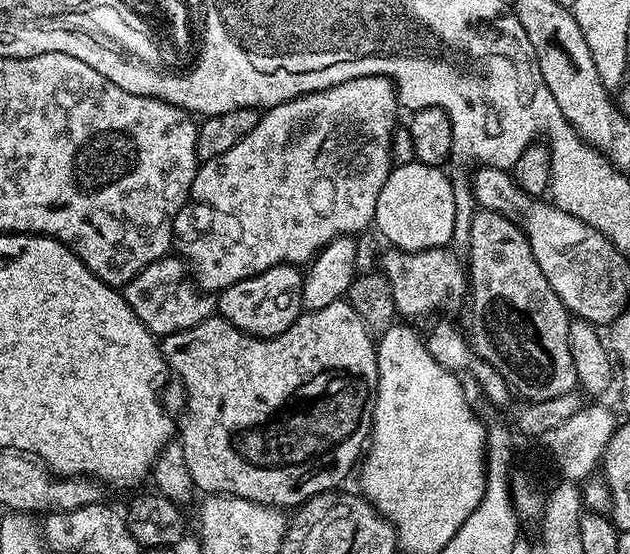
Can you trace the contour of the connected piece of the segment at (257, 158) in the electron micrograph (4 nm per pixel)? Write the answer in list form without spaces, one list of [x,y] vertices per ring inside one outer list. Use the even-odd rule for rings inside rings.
[[[362,77],[361,79],[349,79],[345,83],[337,83],[333,87],[329,87],[328,89],[322,89],[321,91],[317,91],[316,93],[303,93],[297,99],[293,99],[292,101],[286,101],[285,103],[281,103],[280,105],[273,105],[270,109],[266,110],[260,116],[259,122],[257,123],[257,127],[253,127],[253,131],[249,131],[249,135],[245,135],[245,139],[241,139],[237,144],[233,147],[229,147],[229,151],[225,151],[225,155],[221,158],[221,166],[223,165],[223,170],[220,173],[206,173],[203,167],[196,169],[195,178],[193,179],[193,183],[191,184],[191,195],[190,200],[192,202],[196,201],[197,204],[203,205],[203,213],[207,216],[207,221],[211,224],[211,229],[199,229],[196,231],[192,237],[183,237],[178,238],[177,245],[179,245],[183,250],[181,250],[181,256],[184,261],[187,262],[188,270],[192,277],[195,279],[196,285],[199,286],[200,289],[204,291],[222,291],[224,289],[228,289],[233,283],[241,283],[241,279],[249,279],[253,275],[261,275],[261,271],[269,271],[269,267],[277,267],[278,265],[294,265],[296,267],[303,267],[308,264],[315,256],[322,251],[323,248],[329,244],[333,239],[337,239],[338,237],[350,237],[352,235],[359,235],[359,232],[362,231],[363,228],[370,226],[372,222],[375,220],[375,208],[377,207],[377,197],[381,193],[381,187],[385,184],[385,179],[389,178],[391,170],[393,168],[393,162],[391,159],[391,136],[396,131],[397,122],[395,122],[395,112],[400,112],[401,106],[399,104],[398,99],[395,97],[395,83],[387,77]]]

